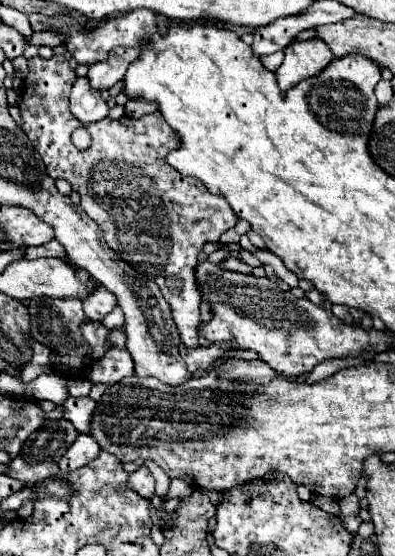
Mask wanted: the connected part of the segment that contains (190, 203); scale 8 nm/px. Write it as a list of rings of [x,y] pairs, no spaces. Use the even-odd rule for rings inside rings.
[[[53,55],[51,59],[41,59],[41,57],[33,57],[33,59],[29,59],[27,61],[29,63],[29,73],[27,73],[27,77],[23,79],[23,87],[21,87],[21,103],[19,103],[19,109],[21,109],[21,119],[23,119],[23,125],[21,125],[21,129],[27,133],[27,137],[29,137],[29,141],[33,143],[33,147],[37,149],[37,153],[41,155],[41,159],[43,159],[43,163],[45,163],[45,169],[47,169],[47,173],[49,173],[49,177],[51,179],[65,179],[65,181],[69,181],[69,185],[73,187],[73,191],[77,191],[79,195],[81,195],[81,207],[83,207],[83,211],[101,227],[101,231],[103,231],[103,239],[105,239],[105,243],[107,243],[107,247],[109,249],[113,249],[117,255],[121,255],[121,259],[125,259],[125,261],[129,261],[131,263],[131,267],[135,269],[135,271],[139,271],[139,273],[151,273],[151,279],[159,285],[159,289],[161,289],[161,293],[163,293],[163,297],[165,297],[165,301],[171,305],[171,309],[173,309],[173,321],[175,321],[175,325],[177,325],[177,329],[179,329],[179,335],[181,335],[181,341],[187,345],[187,347],[197,347],[199,345],[199,333],[197,333],[197,329],[199,329],[199,325],[201,325],[201,319],[199,319],[199,303],[201,303],[201,291],[199,291],[199,287],[197,287],[197,279],[195,279],[195,267],[197,267],[197,255],[203,251],[203,245],[205,243],[211,243],[211,241],[219,241],[219,237],[227,231],[227,229],[233,229],[235,227],[235,223],[239,221],[237,219],[237,215],[233,213],[233,209],[229,207],[229,203],[225,201],[225,199],[221,199],[221,197],[217,197],[217,195],[211,195],[209,191],[205,191],[205,185],[201,183],[201,181],[197,181],[197,179],[193,179],[193,177],[185,177],[185,175],[181,175],[179,171],[175,171],[173,167],[169,167],[169,163],[165,163],[165,157],[167,157],[167,153],[169,151],[173,151],[173,149],[179,149],[179,135],[165,123],[165,119],[163,119],[163,115],[157,111],[157,113],[151,113],[151,115],[143,115],[143,117],[139,117],[139,119],[129,119],[127,115],[125,117],[121,117],[121,119],[111,119],[111,117],[105,117],[105,119],[101,119],[101,121],[97,121],[97,123],[85,123],[85,125],[81,125],[81,121],[77,121],[75,119],[75,115],[69,111],[69,93],[71,93],[71,87],[73,87],[73,83],[77,81],[77,75],[75,75],[75,71],[71,69],[71,65],[69,65],[69,61],[63,57],[63,55]],[[79,127],[85,127],[89,133],[91,133],[91,137],[93,137],[93,145],[87,149],[87,151],[79,151],[79,149],[75,149],[73,147],[73,143],[71,143],[71,133],[75,131],[75,129],[79,129]]]

